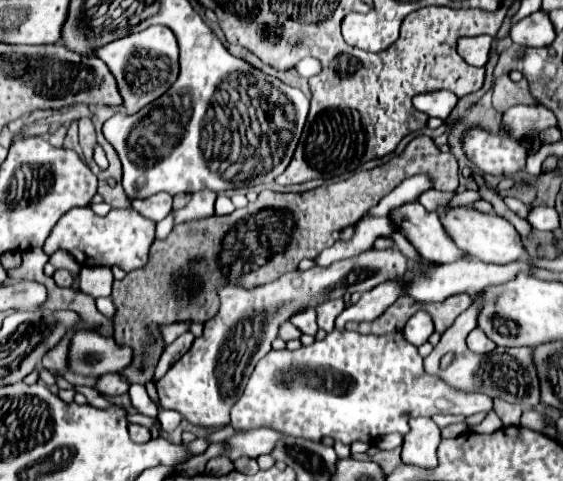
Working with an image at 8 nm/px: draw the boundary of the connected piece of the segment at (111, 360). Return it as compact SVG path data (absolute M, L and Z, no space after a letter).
M81 329L71 337L67 371L83 377L101 377L123 371L131 359L133 349L129 345L117 345L113 337L99 335L95 329Z

